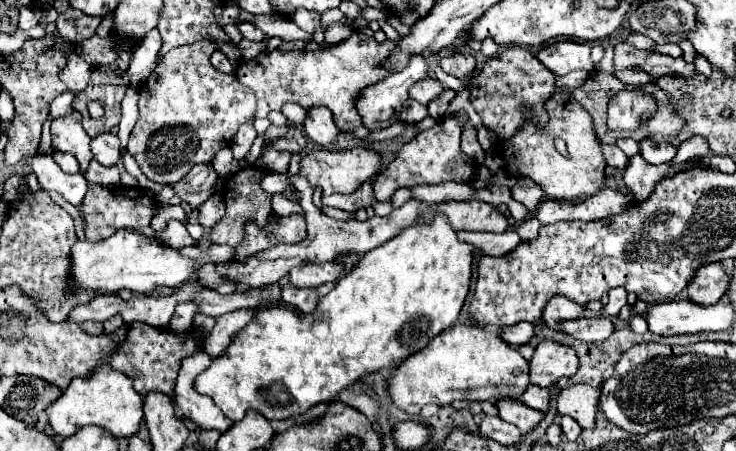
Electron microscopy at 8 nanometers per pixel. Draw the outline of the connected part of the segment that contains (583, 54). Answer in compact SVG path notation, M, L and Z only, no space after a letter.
M556 41L536 53L536 59L544 63L552 73L566 75L570 71L592 71L594 61L590 57L590 45L578 41Z

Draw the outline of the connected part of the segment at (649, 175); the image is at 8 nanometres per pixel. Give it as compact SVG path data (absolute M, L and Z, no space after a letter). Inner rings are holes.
M640 155L628 159L628 167L624 171L626 187L636 195L636 201L644 201L650 197L652 189L664 175L668 173L670 165L648 165Z

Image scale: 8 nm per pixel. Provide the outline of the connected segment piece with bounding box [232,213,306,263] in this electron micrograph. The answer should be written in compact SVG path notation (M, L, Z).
M276 213L270 215L270 221L266 227L258 227L254 221L248 221L244 225L244 239L240 245L234 247L232 261L246 261L252 255L270 249L280 243L298 243L306 239L306 221L302 215L288 215L278 217Z

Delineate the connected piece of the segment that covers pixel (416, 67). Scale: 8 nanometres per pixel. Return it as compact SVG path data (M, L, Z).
M412 57L408 67L392 73L378 83L368 85L356 97L356 107L366 129L386 129L394 125L394 113L402 109L408 89L428 73L428 63L422 57Z

